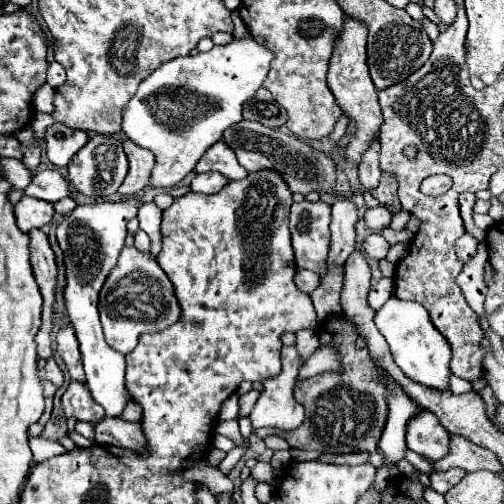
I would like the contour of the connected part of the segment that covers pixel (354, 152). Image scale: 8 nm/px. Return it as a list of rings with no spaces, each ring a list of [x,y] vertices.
[[[345,16],[345,26],[343,26],[339,42],[333,50],[333,56],[329,62],[329,74],[327,74],[327,82],[337,100],[337,106],[343,110],[347,120],[351,124],[355,124],[355,134],[351,136],[349,144],[345,148],[345,158],[349,164],[361,162],[361,158],[369,150],[371,142],[375,138],[379,138],[379,130],[383,124],[383,114],[381,114],[379,100],[377,100],[377,88],[373,86],[373,82],[369,78],[367,54],[365,54],[365,34],[367,34],[367,30],[365,30],[365,26],[361,26],[361,22]]]

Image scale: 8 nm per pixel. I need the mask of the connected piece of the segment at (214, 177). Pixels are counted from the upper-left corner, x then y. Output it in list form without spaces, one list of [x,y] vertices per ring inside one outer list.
[[[205,172],[205,174],[197,174],[191,182],[191,190],[193,192],[201,192],[201,194],[213,194],[219,192],[229,180],[219,174],[219,172]]]

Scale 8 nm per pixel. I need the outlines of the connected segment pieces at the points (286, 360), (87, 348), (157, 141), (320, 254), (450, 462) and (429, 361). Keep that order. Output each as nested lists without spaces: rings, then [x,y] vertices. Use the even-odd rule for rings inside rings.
[[[283,346],[281,348],[281,364],[283,364],[283,370],[279,376],[267,380],[263,386],[265,390],[261,392],[259,400],[255,402],[251,414],[249,414],[249,420],[251,420],[251,426],[253,428],[281,428],[281,430],[295,430],[305,414],[303,414],[303,408],[299,408],[295,396],[293,396],[293,388],[295,388],[295,382],[297,382],[297,376],[299,376],[299,368],[303,366],[301,358],[299,358],[299,352],[295,346]],[[299,408],[299,410],[297,410]]]
[[[127,198],[119,202],[93,202],[77,206],[73,212],[65,214],[57,226],[57,242],[65,254],[65,278],[67,284],[63,288],[65,310],[69,314],[69,322],[79,340],[81,360],[85,368],[85,382],[93,394],[93,398],[105,408],[107,416],[119,416],[125,404],[131,400],[125,390],[125,356],[117,350],[109,348],[97,312],[97,296],[103,288],[103,282],[111,274],[117,264],[119,252],[125,246],[127,238],[127,222],[137,216],[141,208],[141,200]]]
[[[237,10],[233,12],[233,22],[233,34],[243,40],[161,64],[139,84],[137,94],[123,108],[123,132],[135,144],[151,150],[157,160],[149,188],[173,188],[179,184],[195,168],[207,148],[219,142],[229,126],[243,120],[243,104],[253,98],[263,84],[273,54],[255,42]]]
[[[299,202],[291,206],[291,244],[295,244],[297,268],[325,274],[325,258],[329,252],[331,208],[325,202]]]
[[[451,436],[451,450],[445,458],[441,458],[441,462],[435,462],[435,468],[437,470],[463,468],[467,472],[477,472],[477,470],[499,472],[499,462],[497,462],[495,454],[469,442],[467,438],[453,438]]]
[[[391,296],[377,310],[375,326],[385,336],[395,364],[401,368],[401,372],[409,380],[413,380],[417,384],[423,384],[427,388],[433,388],[433,390],[441,390],[441,392],[449,390],[451,348],[445,342],[443,334],[437,334],[437,330],[433,330],[433,324],[429,322],[429,314],[421,304],[397,300],[397,298]]]

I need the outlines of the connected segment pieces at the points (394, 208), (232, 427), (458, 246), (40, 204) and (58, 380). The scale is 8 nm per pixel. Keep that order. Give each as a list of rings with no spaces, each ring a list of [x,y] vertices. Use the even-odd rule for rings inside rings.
[[[383,174],[379,188],[373,190],[373,196],[375,196],[391,214],[401,212],[401,202],[399,202],[399,198],[397,198],[397,180],[389,178],[389,174]]]
[[[238,419],[220,421],[215,429],[216,433],[232,439],[236,446],[242,446],[244,441],[239,428]]]
[[[463,236],[461,240],[455,242],[455,252],[461,262],[469,262],[477,252],[477,240],[471,236]]]
[[[23,196],[15,204],[15,218],[21,232],[29,232],[31,228],[43,228],[53,218],[53,204],[45,200],[37,200],[31,196]]]
[[[49,358],[47,360],[47,364],[45,364],[45,378],[49,380],[49,382],[53,382],[55,386],[61,386],[63,384],[63,372],[59,370],[59,366],[57,366],[57,362],[53,360],[53,358]]]

